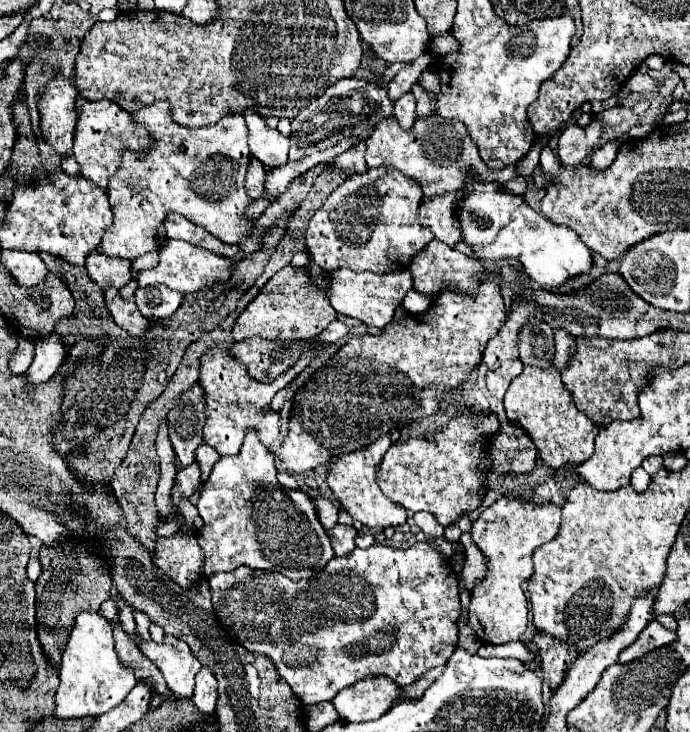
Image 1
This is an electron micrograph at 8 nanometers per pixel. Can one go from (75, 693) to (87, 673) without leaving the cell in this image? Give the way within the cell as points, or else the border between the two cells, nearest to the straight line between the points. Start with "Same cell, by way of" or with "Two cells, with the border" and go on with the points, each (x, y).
Same cell, by way of (81, 683)

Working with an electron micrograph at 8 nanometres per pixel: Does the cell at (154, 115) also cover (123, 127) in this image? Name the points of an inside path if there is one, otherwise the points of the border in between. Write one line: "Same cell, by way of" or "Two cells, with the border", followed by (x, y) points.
Two cells, with the border (154, 145), (155, 139), (151, 138), (147, 127), (143, 126), (143, 123), (135, 122), (132, 114)

